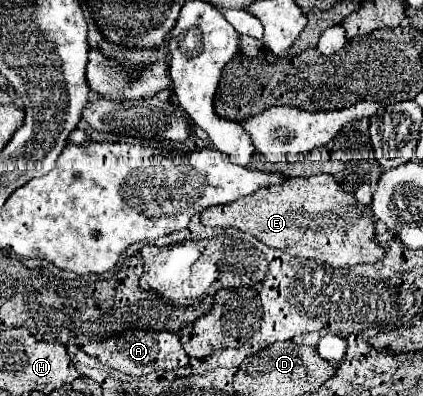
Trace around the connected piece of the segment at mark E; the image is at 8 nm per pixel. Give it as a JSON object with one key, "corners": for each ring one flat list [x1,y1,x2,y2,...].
{"corners":[[331,174,291,178,281,186,263,188,227,206,207,208,201,214,201,224,239,228,267,246,281,248,293,256,321,260,337,268,373,264,385,254,383,246,375,242,371,208,359,204,353,194,343,192]]}

